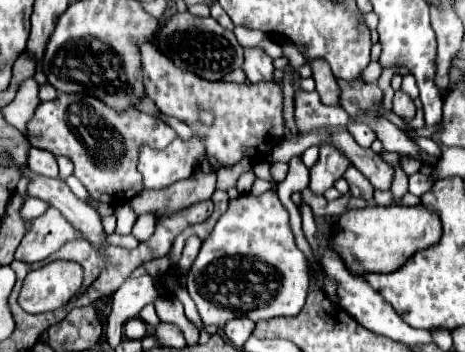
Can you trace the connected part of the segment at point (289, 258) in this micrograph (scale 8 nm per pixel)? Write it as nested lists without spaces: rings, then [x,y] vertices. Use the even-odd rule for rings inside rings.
[[[267,191],[257,197],[251,193],[241,193],[237,199],[229,201],[227,211],[217,219],[211,235],[203,241],[199,255],[187,273],[187,291],[195,301],[205,325],[223,327],[227,321],[247,317],[255,309],[257,321],[299,315],[309,291],[309,263],[297,249],[295,235],[289,225],[289,213],[275,191]]]

